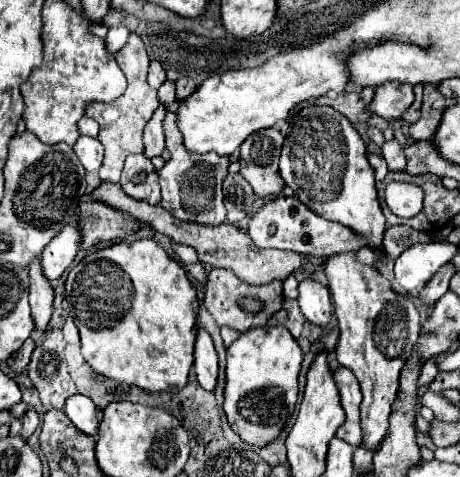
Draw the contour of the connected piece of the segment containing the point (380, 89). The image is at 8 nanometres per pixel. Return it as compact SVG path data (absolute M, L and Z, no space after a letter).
M387 81L375 87L375 97L369 105L369 111L381 115L387 121L401 119L401 115L411 107L413 101L413 87L411 85L397 85L395 81Z

